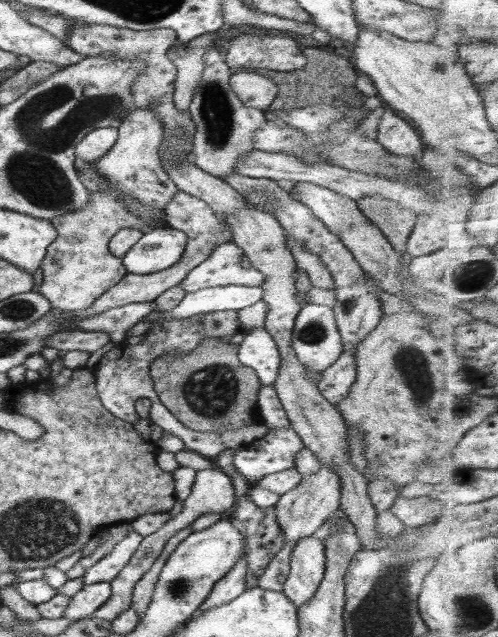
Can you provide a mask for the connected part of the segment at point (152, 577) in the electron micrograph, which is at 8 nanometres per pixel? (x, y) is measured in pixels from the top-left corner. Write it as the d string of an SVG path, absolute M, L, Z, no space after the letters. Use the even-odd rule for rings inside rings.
M191 526L180 530L175 536L172 536L168 540L168 544L164 546L162 554L158 556L154 565L144 573L144 576L138 580L138 583L134 586L134 591L131 599L131 607L139 614L139 618L143 617L146 609L152 602L152 596L154 594L154 588L158 582L159 574L166 563L166 560L170 557L170 554L176 550L176 546L182 543L183 539L186 539L191 534Z

